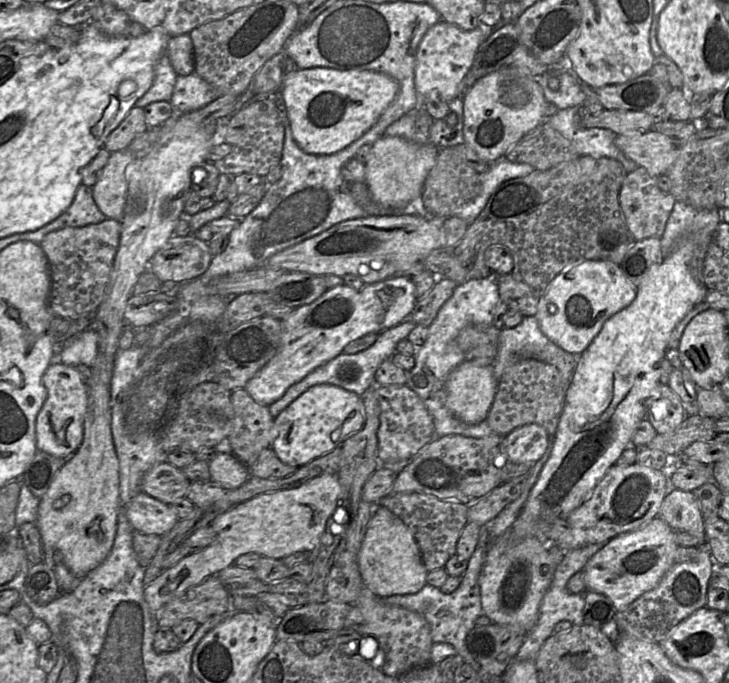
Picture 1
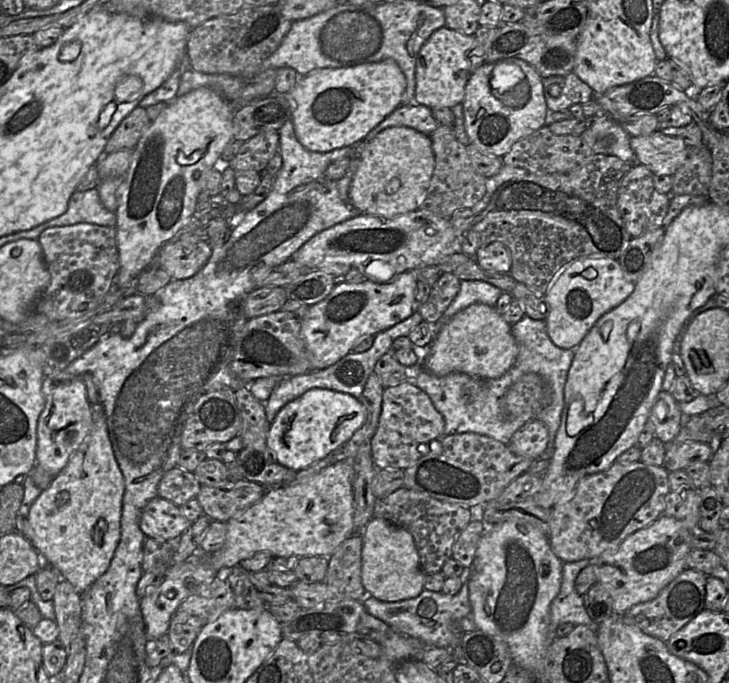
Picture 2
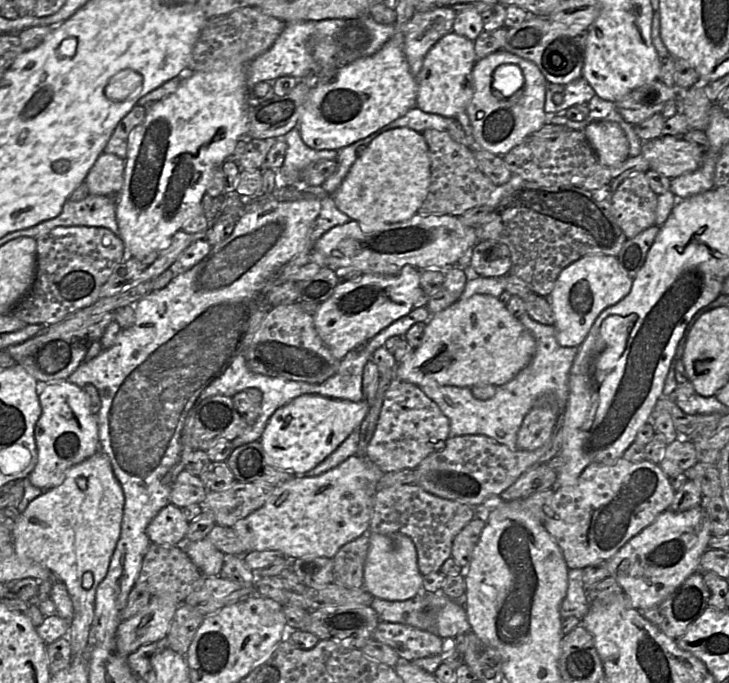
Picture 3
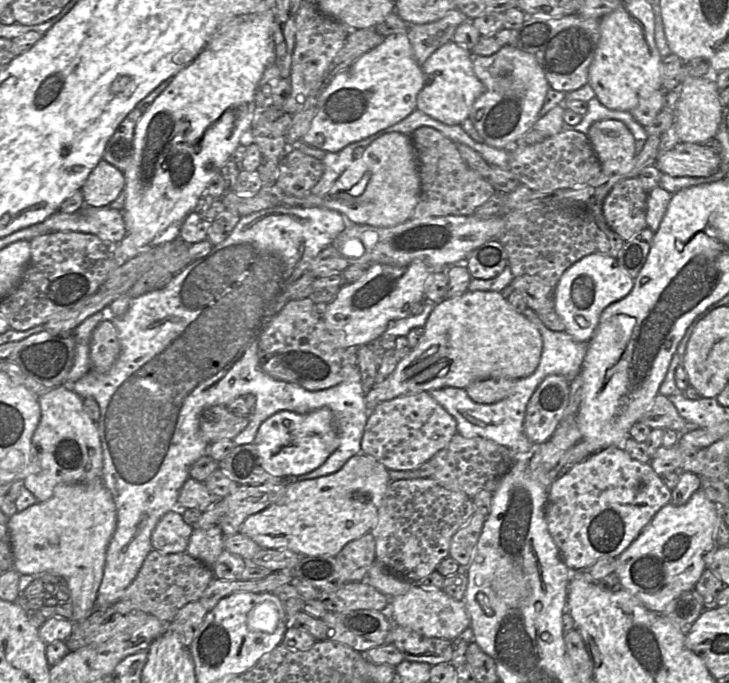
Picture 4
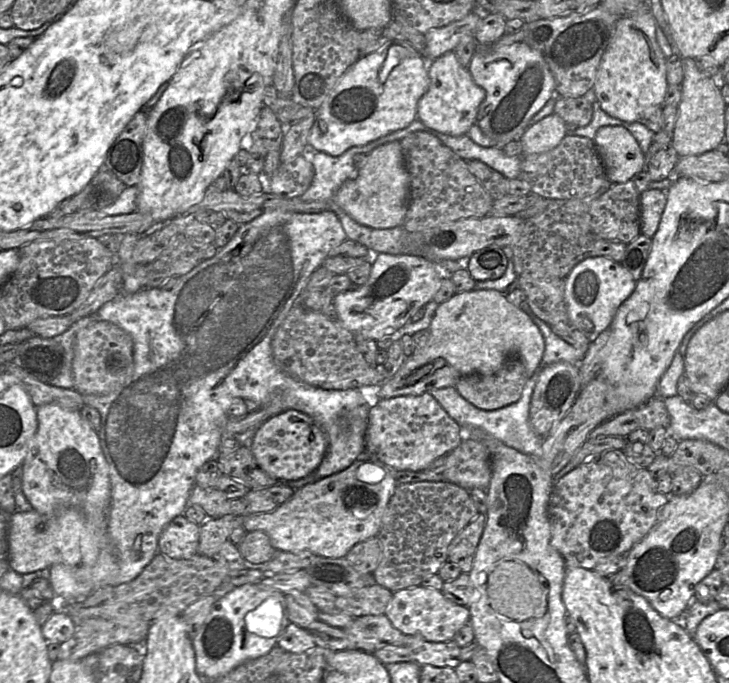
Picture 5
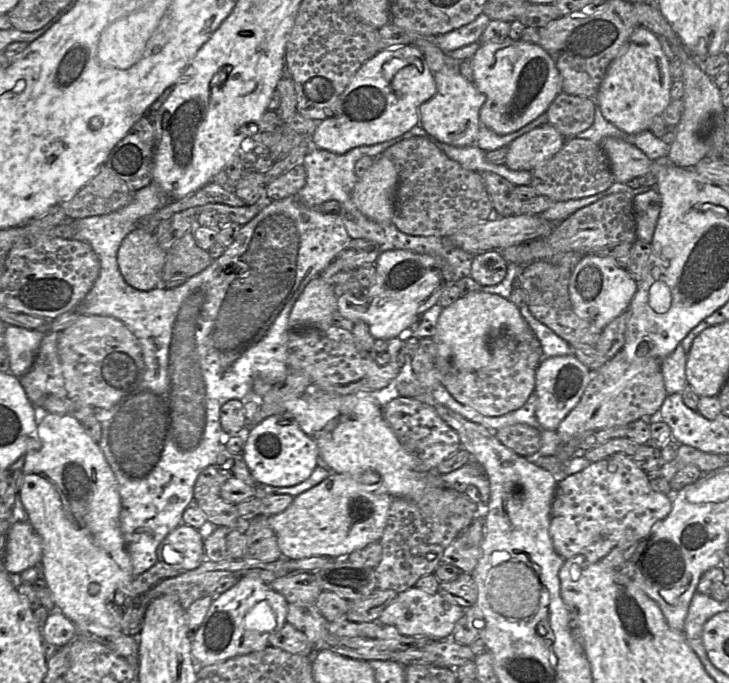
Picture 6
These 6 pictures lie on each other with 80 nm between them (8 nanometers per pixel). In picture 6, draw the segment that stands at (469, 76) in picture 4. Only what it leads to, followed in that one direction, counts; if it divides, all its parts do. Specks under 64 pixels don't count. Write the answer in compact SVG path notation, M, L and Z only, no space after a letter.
M435 72L434 79L437 86L435 95L419 107L420 125L438 141L455 146L465 147L476 145L476 138L481 127L480 109L486 101L474 85L461 73Z

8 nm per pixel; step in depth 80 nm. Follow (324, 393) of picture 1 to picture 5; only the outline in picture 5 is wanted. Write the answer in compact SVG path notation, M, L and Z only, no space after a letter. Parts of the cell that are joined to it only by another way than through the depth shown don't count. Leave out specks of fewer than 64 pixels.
M288 409L257 428L250 448L262 470L279 482L288 482L309 475L319 466L327 449L327 437L309 415Z

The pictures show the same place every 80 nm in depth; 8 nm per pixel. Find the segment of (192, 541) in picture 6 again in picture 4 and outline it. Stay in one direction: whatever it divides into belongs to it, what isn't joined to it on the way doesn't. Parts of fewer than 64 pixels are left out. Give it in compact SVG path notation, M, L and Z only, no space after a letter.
M178 508L165 513L151 534L153 549L165 553L186 552L194 526L187 523Z

